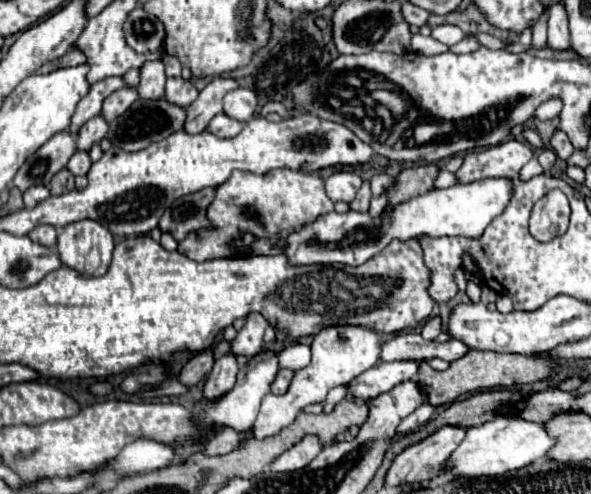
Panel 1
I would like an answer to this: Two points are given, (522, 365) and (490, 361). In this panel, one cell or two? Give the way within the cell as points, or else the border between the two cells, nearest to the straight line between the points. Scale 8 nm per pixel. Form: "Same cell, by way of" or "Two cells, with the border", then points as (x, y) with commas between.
Same cell, by way of (505, 362)

